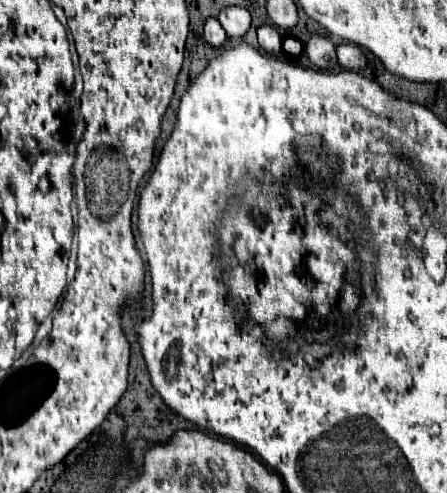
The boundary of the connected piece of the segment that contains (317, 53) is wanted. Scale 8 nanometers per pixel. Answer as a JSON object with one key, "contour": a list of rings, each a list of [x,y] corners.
{"contour":[[[314,35],[306,43],[306,55],[308,59],[318,67],[318,69],[336,69],[338,67],[338,57],[336,57],[336,47],[330,39]]]}

